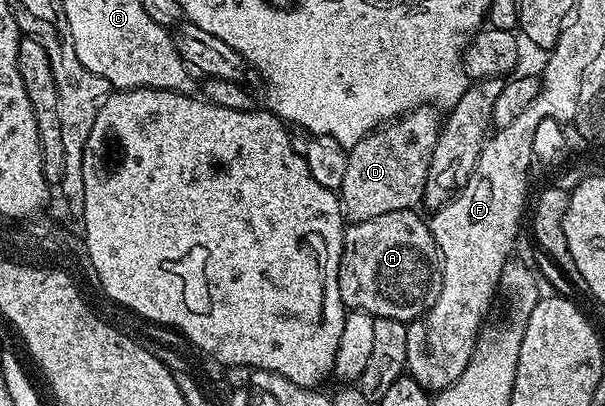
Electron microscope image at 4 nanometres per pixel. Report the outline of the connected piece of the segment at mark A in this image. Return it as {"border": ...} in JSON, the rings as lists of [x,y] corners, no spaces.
{"border":[[[415,209],[389,211],[377,219],[350,222],[343,231],[343,254],[339,260],[341,299],[348,310],[410,323],[423,316],[439,293],[437,258],[439,248],[431,235],[431,226],[418,217]]]}

